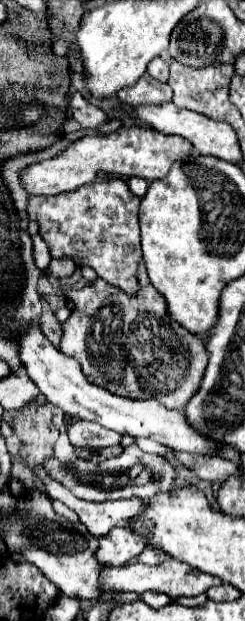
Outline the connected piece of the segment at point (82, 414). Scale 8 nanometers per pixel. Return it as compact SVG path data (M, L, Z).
M32 327L32 329L28 329L26 335L22 335L22 339L20 339L20 359L26 367L28 377L36 383L36 387L46 397L46 401L60 407L70 417L84 419L84 421L94 421L94 423L100 423L106 429L112 429L112 431L118 431L122 435L130 435L130 437L136 437L136 439L138 437L148 437L156 443L162 443L162 445L178 449L178 451L212 455L212 451L216 447L214 441L196 433L188 425L188 421L184 419L184 415L180 411L170 411L162 403L158 403L156 399L120 397L120 395L114 395L114 393L106 391L104 387L98 387L98 385L86 381L86 377L80 369L80 363L76 363L76 359L58 351L42 335L42 331L38 327Z

